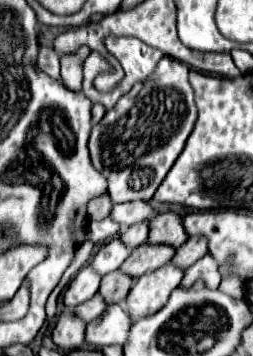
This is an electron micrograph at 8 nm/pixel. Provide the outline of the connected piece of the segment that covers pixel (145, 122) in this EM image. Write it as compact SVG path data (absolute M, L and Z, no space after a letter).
M164 56L148 80L136 84L106 116L92 128L90 160L92 166L108 180L112 204L150 200L166 178L174 160L180 156L194 124L196 102L188 80L190 68L170 56Z

